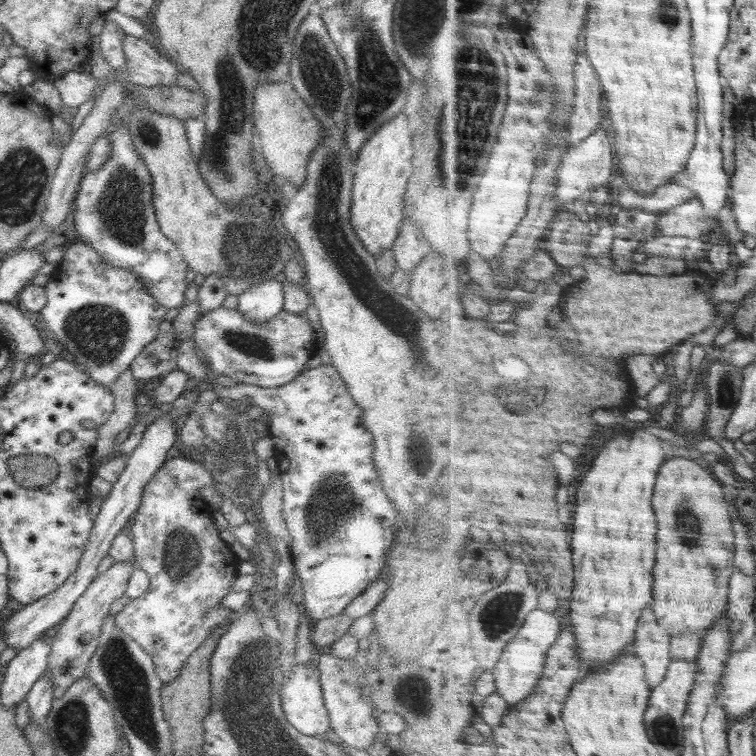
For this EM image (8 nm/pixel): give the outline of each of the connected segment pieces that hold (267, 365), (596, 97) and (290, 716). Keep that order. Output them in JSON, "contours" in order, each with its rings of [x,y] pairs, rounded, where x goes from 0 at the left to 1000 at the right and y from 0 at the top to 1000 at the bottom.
{"contours":[[[[294,405],[279,411],[275,413],[275,418],[270,415],[259,423],[255,448],[259,462],[269,467],[267,472],[276,481],[284,497],[304,497],[315,507],[368,513],[386,505],[419,475],[422,456],[413,442],[414,438],[405,418],[389,418],[374,407],[368,418],[362,418],[362,423],[349,426],[349,429],[333,429],[320,421],[313,407],[303,409]]],[[[767,63],[767,90],[762,90],[762,98],[765,98],[765,127],[761,135],[761,151],[755,156],[753,179],[755,193],[766,193],[792,171],[798,160],[804,160],[796,147],[796,132],[800,130],[794,98],[770,63]]],[[[413,876],[409,878],[393,877],[386,884],[386,892],[377,897],[370,925],[378,954],[405,975],[422,976],[438,968],[437,950],[429,933],[426,907],[423,906],[423,889]]]]}

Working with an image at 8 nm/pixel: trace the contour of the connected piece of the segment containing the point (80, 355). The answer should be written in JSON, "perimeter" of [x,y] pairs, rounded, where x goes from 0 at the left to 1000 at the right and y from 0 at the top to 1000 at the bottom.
{"perimeter":[[[98,315],[86,329],[85,343],[63,364],[65,370],[57,380],[62,389],[62,401],[46,421],[79,452],[89,472],[116,493],[127,508],[147,515],[187,463],[206,447],[222,409],[193,384],[190,374],[172,356],[148,354],[143,349],[135,349],[132,339],[127,339],[127,333],[116,328],[116,323]]]}

